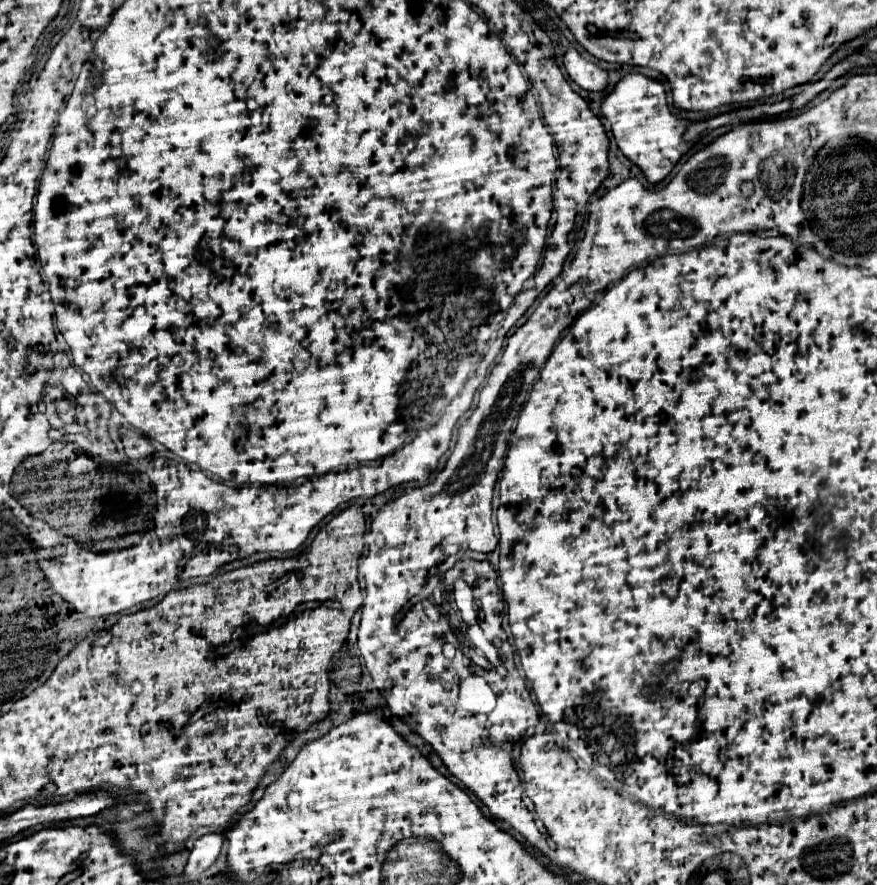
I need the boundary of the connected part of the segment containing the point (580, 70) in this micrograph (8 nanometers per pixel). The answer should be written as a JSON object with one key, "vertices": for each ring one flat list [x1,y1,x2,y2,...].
{"vertices":[[570,48,564,54,564,68,566,68,568,76,584,90,600,92,608,84,608,72,602,70,600,66,596,66,594,62,586,60,584,56,580,56,576,52,576,48]]}

